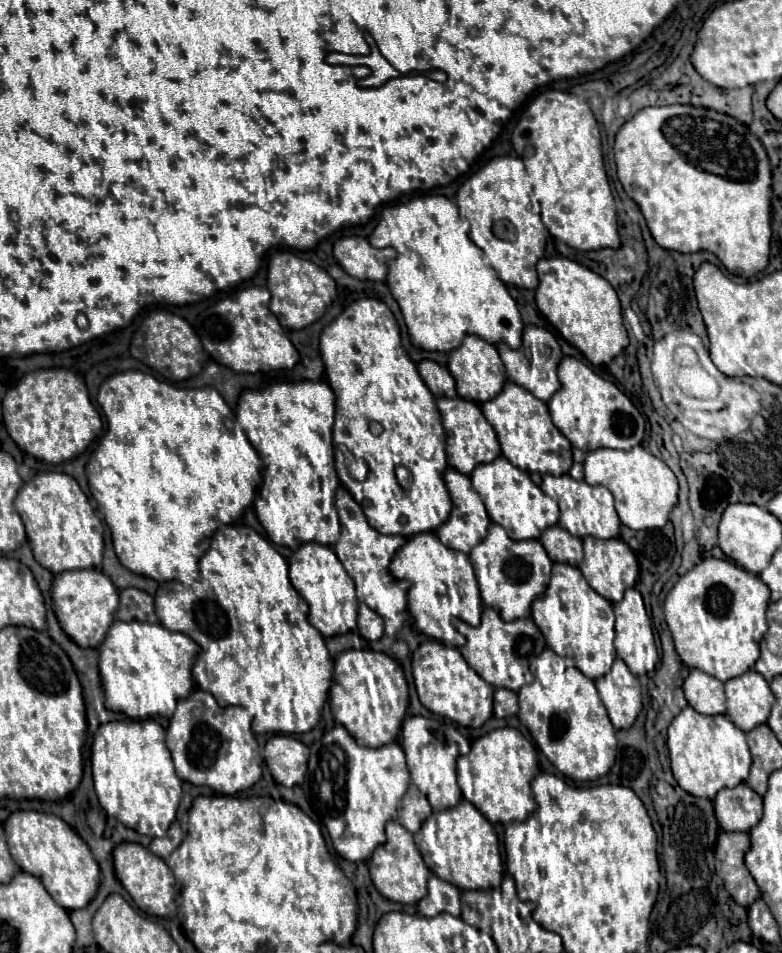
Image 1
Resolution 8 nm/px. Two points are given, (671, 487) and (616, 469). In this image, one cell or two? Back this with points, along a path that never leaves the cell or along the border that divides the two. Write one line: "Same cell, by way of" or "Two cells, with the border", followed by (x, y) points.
Same cell, by way of (627, 483)

